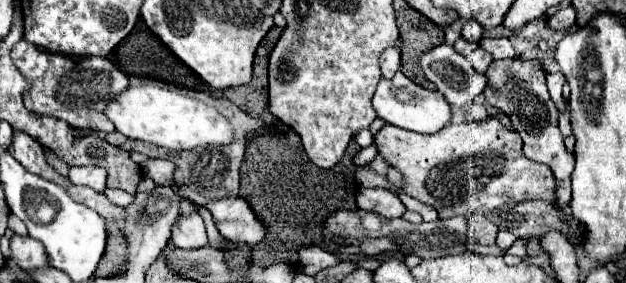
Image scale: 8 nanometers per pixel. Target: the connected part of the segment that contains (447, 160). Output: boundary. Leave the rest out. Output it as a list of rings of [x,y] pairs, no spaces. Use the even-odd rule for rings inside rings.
[[[487,118],[483,122],[463,122],[449,124],[435,134],[417,134],[403,130],[399,126],[385,124],[375,136],[377,154],[393,168],[403,174],[403,192],[411,198],[417,198],[423,204],[429,204],[437,210],[439,218],[453,218],[463,214],[469,224],[469,236],[481,244],[495,244],[497,226],[487,220],[487,214],[493,208],[499,208],[509,202],[527,202],[527,200],[553,200],[555,198],[555,180],[549,166],[537,164],[523,154],[521,136],[515,130],[507,130],[497,118]]]

